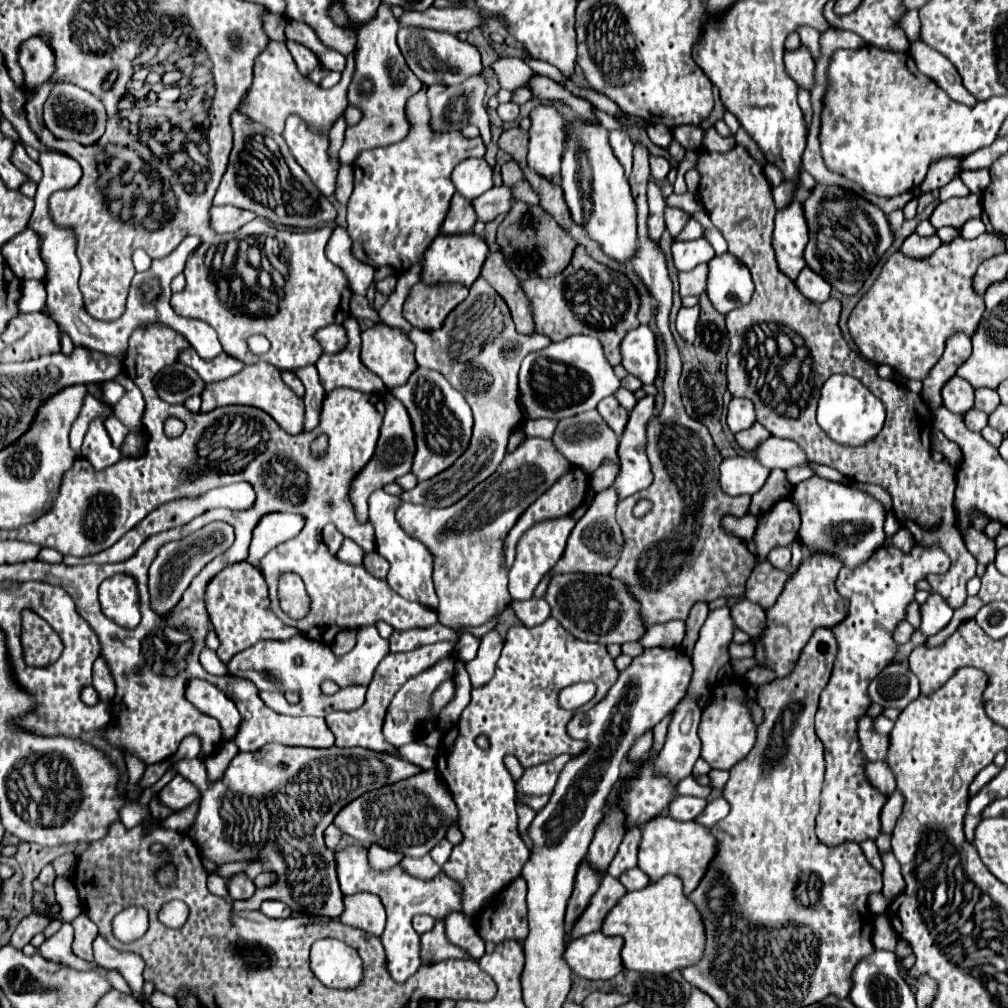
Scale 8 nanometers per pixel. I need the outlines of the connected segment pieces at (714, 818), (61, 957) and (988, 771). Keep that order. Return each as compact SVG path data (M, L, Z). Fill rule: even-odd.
M718 798L718 800L708 802L706 810L696 818L696 822L700 822L706 828L712 828L718 820L722 820L724 816L728 816L728 812L730 812L730 804L724 798Z
M62 924L62 928L44 940L44 944L38 948L38 952L46 958L46 960L52 960L52 962L62 962L62 964L68 964L76 970L84 970L84 972L90 972L97 964L95 962L87 962L80 960L72 954L70 946L72 946L72 938L74 938L74 928L70 924Z
M990 764L990 766L986 766L986 768L984 768L984 770L982 770L982 772L980 772L976 778L974 778L976 786L970 786L970 796L972 796L972 790L976 790L976 788L980 790L980 788L982 788L982 786L986 786L986 784L988 784L992 778L996 778L1000 770L1002 770L1002 768L998 768L996 764Z

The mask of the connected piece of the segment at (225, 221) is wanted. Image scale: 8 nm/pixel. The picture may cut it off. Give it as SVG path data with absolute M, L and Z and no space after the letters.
M212 206L212 230L214 232L236 232L250 220L254 220L256 214L248 210L240 210L236 206Z

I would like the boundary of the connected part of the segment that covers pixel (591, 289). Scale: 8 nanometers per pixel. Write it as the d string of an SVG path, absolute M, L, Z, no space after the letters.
M578 246L568 268L552 278L532 278L522 282L526 296L534 306L536 332L546 334L552 342L560 342L572 334L594 336L602 342L606 358L612 366L622 362L620 342L628 330L640 326L636 314L640 308L638 290L626 274L610 270L604 264L592 260L584 246Z

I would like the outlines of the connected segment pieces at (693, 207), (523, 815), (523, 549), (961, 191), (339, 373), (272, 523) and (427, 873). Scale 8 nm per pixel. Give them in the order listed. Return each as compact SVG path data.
M686 192L684 196L672 194L672 196L668 196L668 198L666 198L666 202L668 202L668 206L678 206L678 208L686 210L688 214L694 214L694 212L704 210L704 208L700 206L700 198L698 198L696 194L692 194L692 192Z
M516 803L516 811L518 814L518 830L519 833L525 842L526 846L531 850L532 848L532 841L528 837L527 829L534 819L536 812L534 812L531 808L527 807L526 805Z
M568 516L556 518L556 520L544 520L538 522L536 526L532 526L524 538L520 538L518 546L516 546L516 562L510 568L510 582L508 582L508 592L512 594L514 600L526 600L532 598L534 588L540 584L540 580L544 578L546 572L550 572L554 568L554 564L562 558L564 548L566 548L566 540L574 528L574 520Z
M954 178L950 184L946 184L942 190L940 190L940 200L944 202L948 196L968 196L970 190L966 188L966 184L960 180L960 178Z
M348 318L344 324L348 332L348 346L338 354L322 354L316 362L324 390L332 392L334 388L346 386L362 392L384 394L384 382L360 362L360 328L356 318Z
M268 514L260 520L260 524L254 528L252 546L248 554L248 564L252 564L256 570L260 570L260 558L268 554L276 544L296 536L304 526L304 520L296 514Z
M428 854L424 858L404 858L402 860L402 866L412 876L418 876L418 878L424 878L424 880L434 878L440 872L440 866L436 862L432 862L432 858Z

